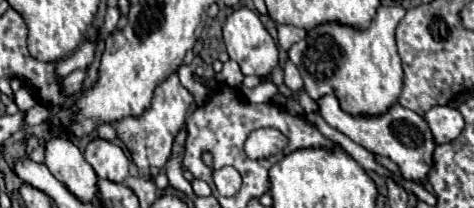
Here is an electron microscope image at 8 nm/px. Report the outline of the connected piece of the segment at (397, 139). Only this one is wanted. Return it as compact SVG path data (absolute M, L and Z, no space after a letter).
M326 95L318 103L320 103L320 115L324 117L324 121L330 127L348 135L354 143L366 147L368 151L390 157L398 165L400 175L404 179L422 181L428 177L428 173L434 165L432 155L436 149L436 141L434 141L434 135L432 135L428 123L424 121L424 117L420 117L418 113L414 113L410 109L404 109L402 105L394 105L384 115L378 115L378 117L354 117L354 115L342 111L340 101L334 95Z

